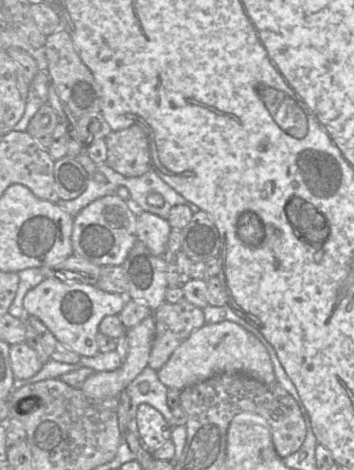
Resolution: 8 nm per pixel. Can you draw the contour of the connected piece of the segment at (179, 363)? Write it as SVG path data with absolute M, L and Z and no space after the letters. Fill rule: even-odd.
M230 321L206 323L195 330L157 370L160 382L173 390L183 390L223 373L243 373L265 384L277 384L266 347L250 332Z

